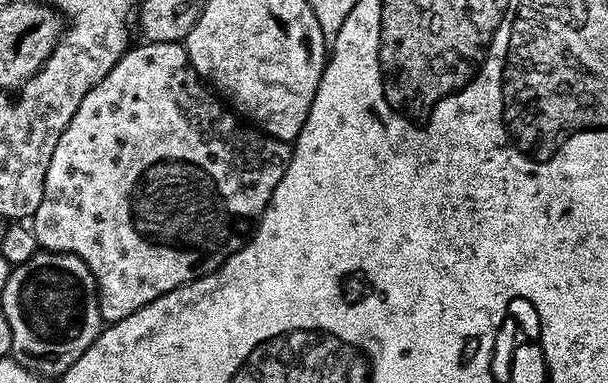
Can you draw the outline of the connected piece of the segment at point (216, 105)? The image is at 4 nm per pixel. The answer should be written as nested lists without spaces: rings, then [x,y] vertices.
[[[144,41],[141,44],[141,47],[133,46],[125,51],[114,69],[110,69],[110,73],[106,73],[106,77],[102,77],[102,81],[98,81],[98,85],[94,85],[90,93],[86,93],[86,97],[82,97],[82,105],[78,105],[74,117],[70,117],[70,125],[66,125],[62,137],[58,137],[58,145],[54,145],[54,157],[50,157],[50,169],[46,169],[42,201],[30,217],[32,232],[43,250],[70,253],[86,261],[96,282],[96,295],[100,298],[100,318],[105,324],[122,321],[130,317],[130,313],[142,309],[142,305],[219,269],[234,252],[248,242],[260,216],[268,208],[274,189],[278,189],[278,181],[282,181],[282,173],[286,173],[292,156],[292,147],[285,140],[265,135],[255,126],[241,121],[209,90],[192,68],[183,42]]]

